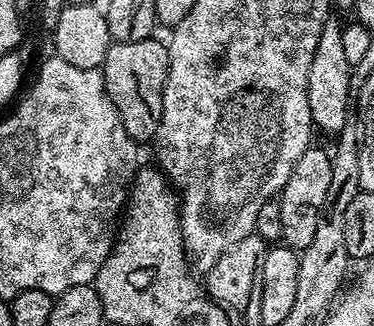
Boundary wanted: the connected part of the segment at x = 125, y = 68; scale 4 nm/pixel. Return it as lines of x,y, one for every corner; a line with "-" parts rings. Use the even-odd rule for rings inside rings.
147,37
138,43
113,43
106,51
106,59
102,66
108,97
122,119
122,127
126,127
126,135
130,135
137,143
151,142
158,131
158,123
162,119
162,95
168,78
168,47
163,40
161,42
156,40

